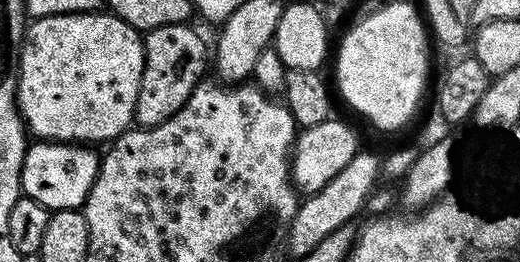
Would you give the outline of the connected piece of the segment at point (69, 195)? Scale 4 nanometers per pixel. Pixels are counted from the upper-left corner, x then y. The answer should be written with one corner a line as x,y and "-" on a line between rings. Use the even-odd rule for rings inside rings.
31,142
22,166
22,195
40,201
52,213
81,208
98,176
100,155
94,151
93,146
77,143

